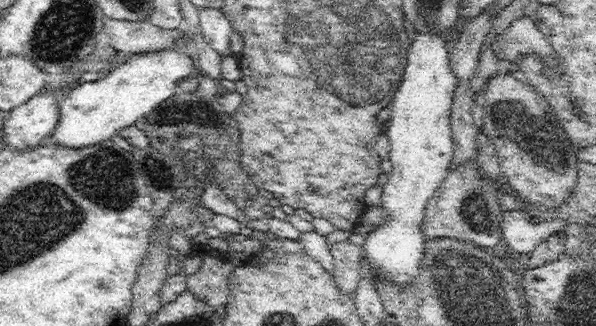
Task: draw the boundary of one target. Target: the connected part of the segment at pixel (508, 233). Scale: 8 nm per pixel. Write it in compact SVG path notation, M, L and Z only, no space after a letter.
M523 207L517 210L504 211L503 214L503 243L507 255L515 260L524 260L525 255L531 253L544 238L565 228L562 219L551 219L543 224L530 222Z

